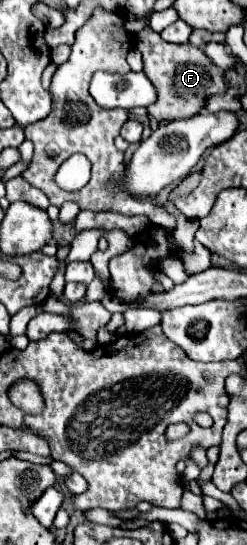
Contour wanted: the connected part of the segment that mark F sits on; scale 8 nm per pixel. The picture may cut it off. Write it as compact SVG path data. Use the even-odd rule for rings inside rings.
M150 27L138 33L136 41L138 51L144 57L144 75L148 75L150 83L156 87L158 99L148 107L148 115L156 121L174 121L184 117L194 117L200 113L200 109L206 105L206 101L212 95L222 95L226 91L224 87L224 71L216 67L202 49L184 43L174 45L160 39L158 33L154 33Z

